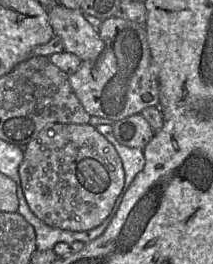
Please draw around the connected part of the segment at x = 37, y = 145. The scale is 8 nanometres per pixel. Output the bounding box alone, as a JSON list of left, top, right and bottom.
[19,123,125,232]

